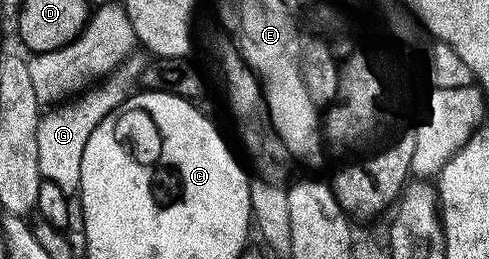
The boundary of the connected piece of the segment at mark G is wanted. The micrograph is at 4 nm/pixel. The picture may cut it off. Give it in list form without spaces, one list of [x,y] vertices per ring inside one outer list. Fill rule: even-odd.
[[[134,51],[95,87],[49,108],[41,116],[38,123],[38,167],[43,180],[62,187],[62,191],[66,194],[79,194],[82,179],[82,151],[86,151],[86,142],[90,140],[90,135],[94,135],[94,127],[98,127],[98,123],[102,123],[106,115],[110,115],[123,101],[133,96],[134,88],[146,64],[146,57],[143,56],[145,57],[143,52]]]

